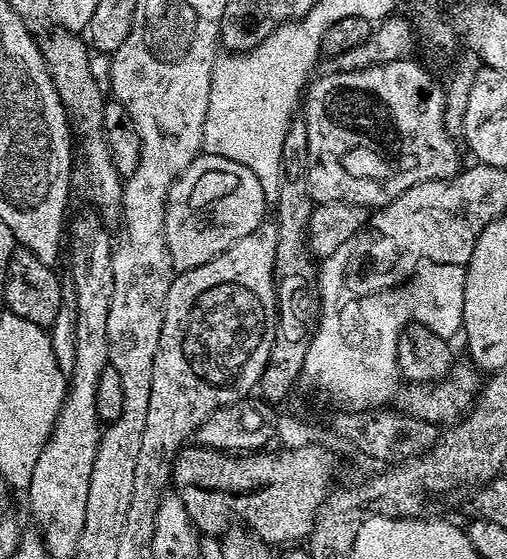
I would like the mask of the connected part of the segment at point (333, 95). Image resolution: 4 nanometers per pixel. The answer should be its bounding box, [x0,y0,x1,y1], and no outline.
[302,58,462,208]

